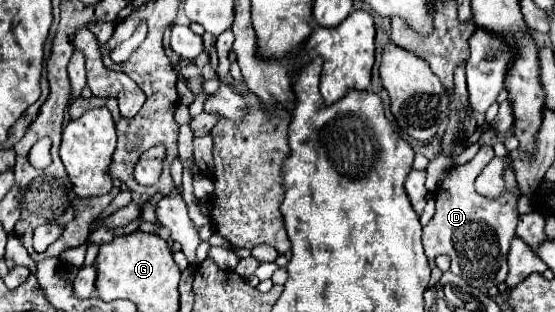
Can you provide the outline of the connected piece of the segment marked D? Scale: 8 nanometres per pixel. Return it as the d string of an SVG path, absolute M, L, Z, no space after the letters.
M482 145L480 151L474 155L472 161L468 161L462 167L452 167L446 179L440 183L434 199L436 199L436 213L432 221L424 227L422 245L426 257L432 261L438 253L444 253L450 257L452 267L450 271L458 277L464 277L472 287L480 287L482 279L492 279L494 285L500 285L506 279L508 265L508 249L510 241L514 237L516 225L518 225L518 209L516 201L520 197L514 171L508 169L504 179L508 185L508 193L504 193L498 199L486 199L476 193L474 181L480 175L480 171L488 165L488 161L494 157L494 151L490 145Z

